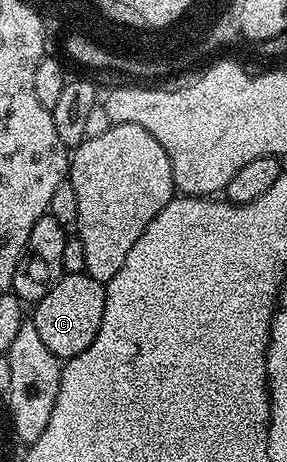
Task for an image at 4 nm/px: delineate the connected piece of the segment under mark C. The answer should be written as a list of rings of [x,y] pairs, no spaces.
[[[86,273],[81,275],[64,274],[63,278],[41,297],[41,301],[34,304],[33,321],[37,325],[37,333],[41,333],[41,341],[45,341],[49,353],[53,353],[61,361],[66,361],[77,357],[77,353],[85,353],[89,345],[93,345],[93,337],[97,337],[97,329],[101,329],[101,317],[105,313],[105,297],[107,288],[104,284],[99,283],[92,275]]]

